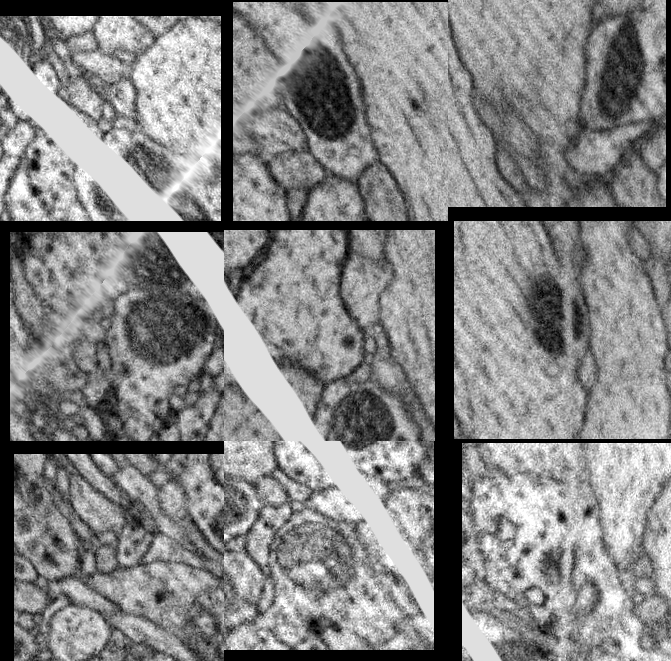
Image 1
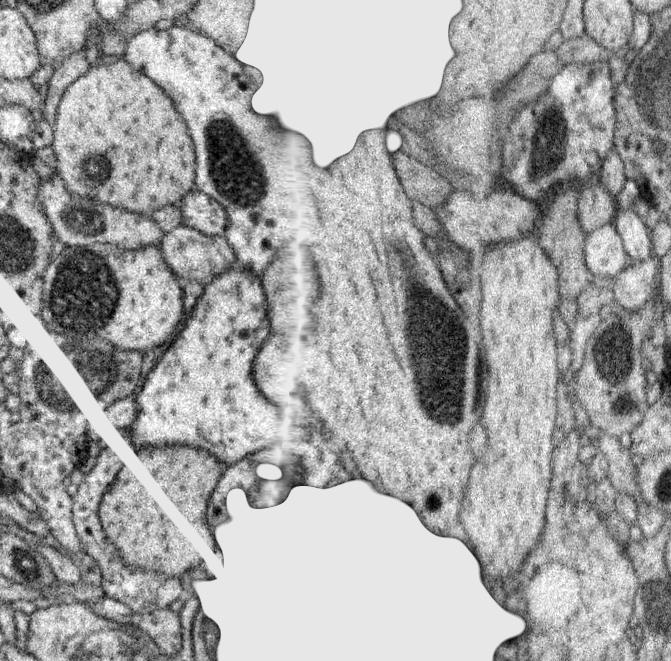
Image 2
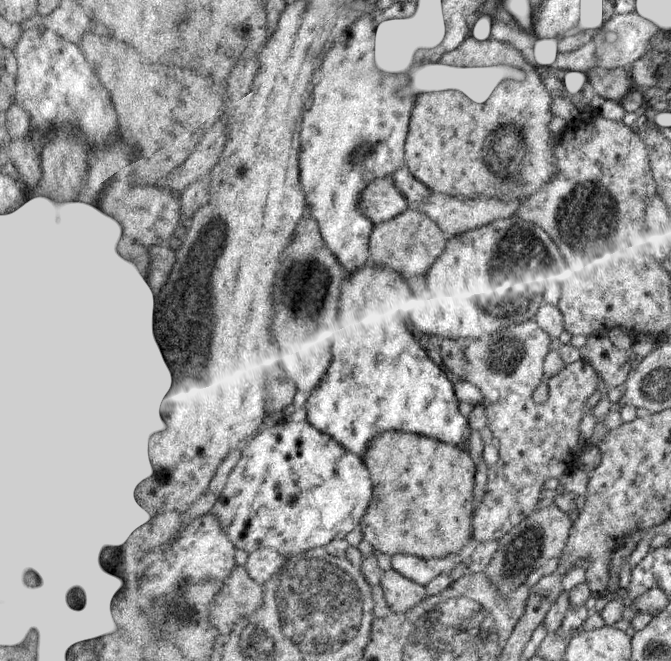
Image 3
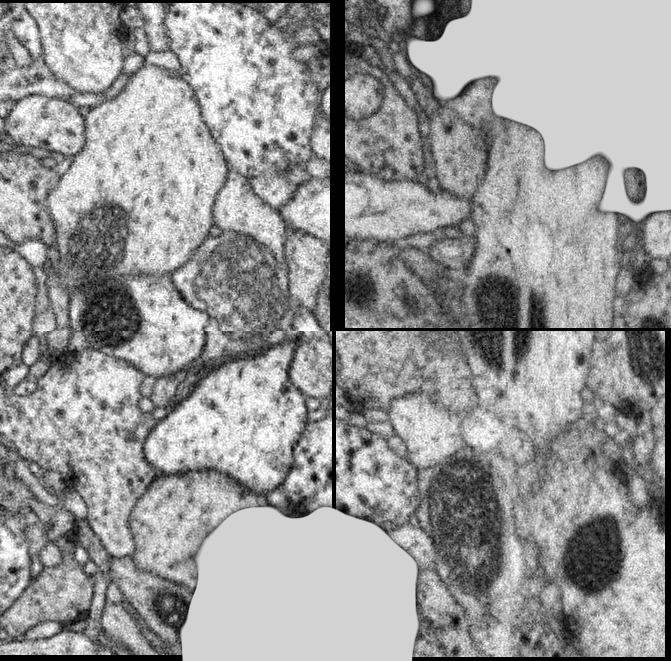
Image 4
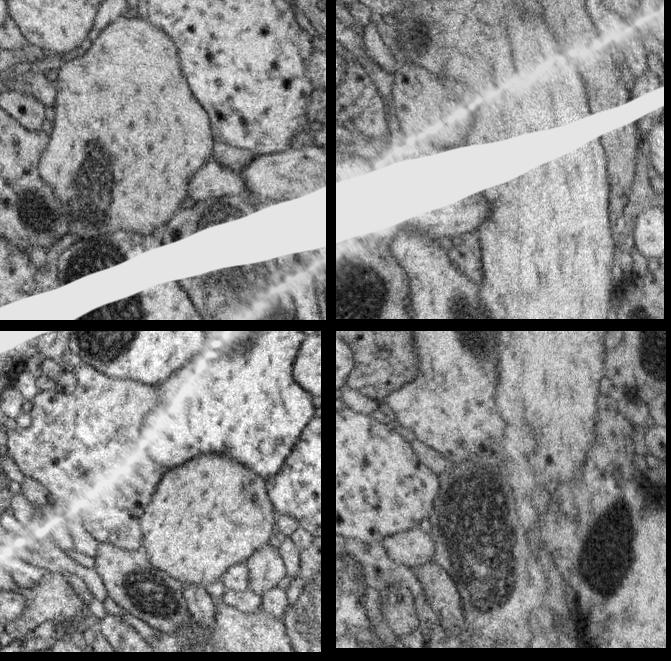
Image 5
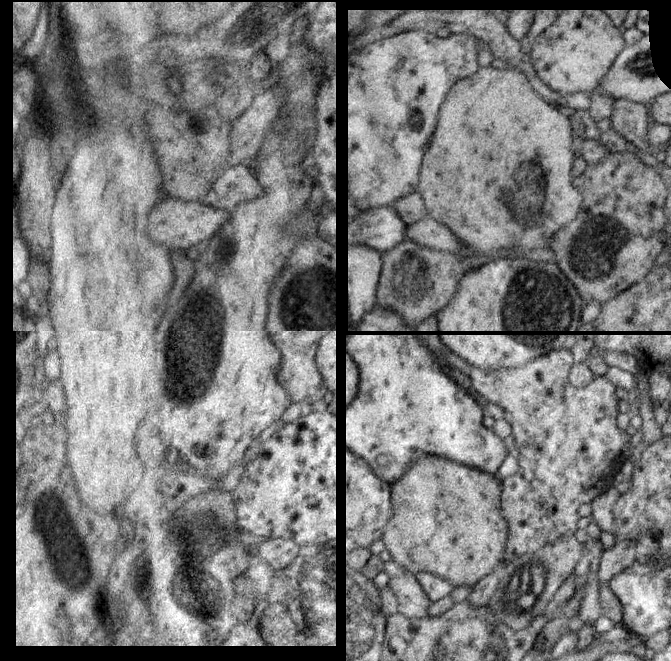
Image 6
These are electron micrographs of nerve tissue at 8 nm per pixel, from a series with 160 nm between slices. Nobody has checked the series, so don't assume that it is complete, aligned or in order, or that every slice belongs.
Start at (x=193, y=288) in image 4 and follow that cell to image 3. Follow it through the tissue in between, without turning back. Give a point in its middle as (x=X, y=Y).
(x=409, y=243)

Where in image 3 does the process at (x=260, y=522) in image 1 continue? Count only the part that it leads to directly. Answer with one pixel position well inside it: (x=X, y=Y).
(x=457, y=636)

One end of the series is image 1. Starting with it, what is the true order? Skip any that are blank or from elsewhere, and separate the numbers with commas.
1, 2, 3, 6, 5, 4

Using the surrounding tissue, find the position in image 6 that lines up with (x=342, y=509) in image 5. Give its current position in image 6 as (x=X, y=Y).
(x=330, y=515)

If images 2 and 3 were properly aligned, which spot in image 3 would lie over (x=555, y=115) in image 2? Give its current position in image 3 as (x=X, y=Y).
(x=73, y=89)

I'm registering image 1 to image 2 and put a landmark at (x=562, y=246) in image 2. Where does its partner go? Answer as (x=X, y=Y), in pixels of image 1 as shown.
(x=638, y=172)

